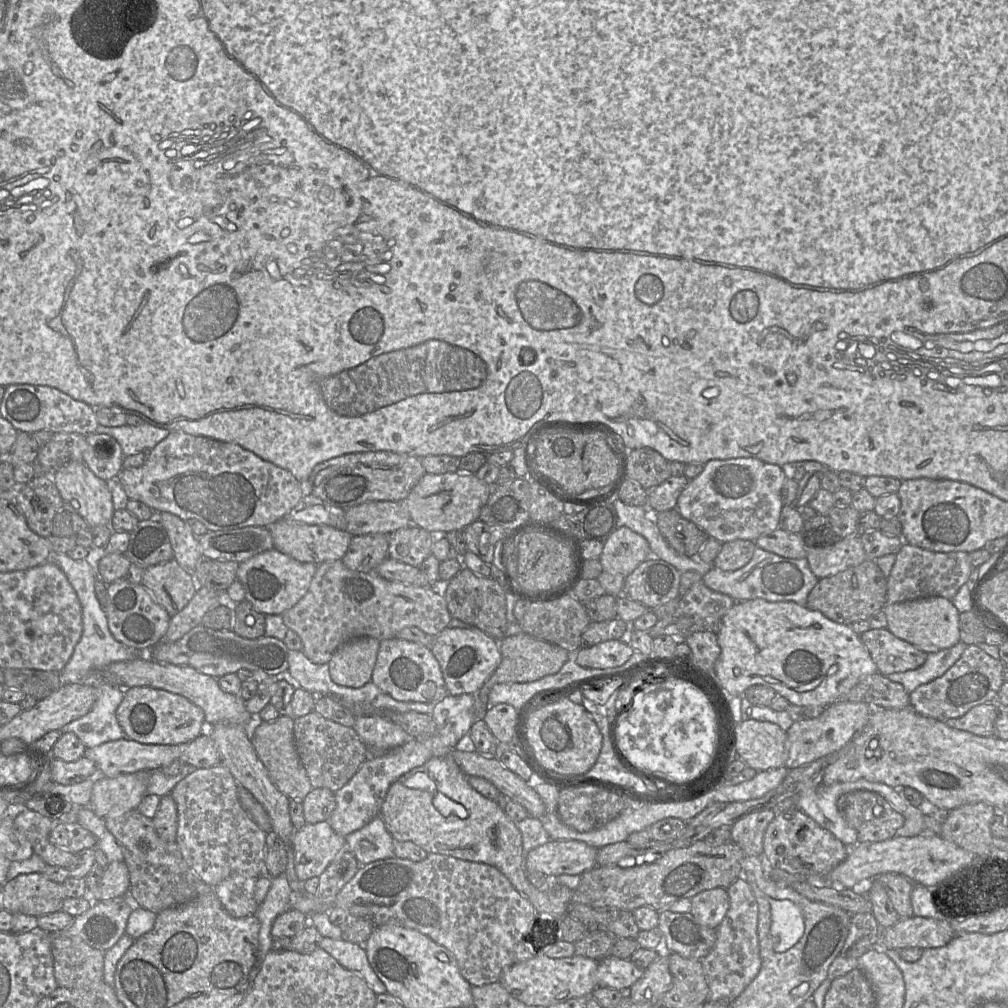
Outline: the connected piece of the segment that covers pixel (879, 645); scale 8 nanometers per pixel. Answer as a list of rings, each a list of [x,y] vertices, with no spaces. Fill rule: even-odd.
[[[871,628],[860,637],[878,672],[884,676],[914,670],[923,665],[927,659],[928,653],[896,637],[887,628]]]

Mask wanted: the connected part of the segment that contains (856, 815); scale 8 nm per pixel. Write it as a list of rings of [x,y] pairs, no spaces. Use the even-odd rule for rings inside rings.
[[[853,790],[842,794],[839,811],[856,830],[859,843],[879,842],[892,838],[905,823],[903,813],[896,810],[882,795],[869,790]]]

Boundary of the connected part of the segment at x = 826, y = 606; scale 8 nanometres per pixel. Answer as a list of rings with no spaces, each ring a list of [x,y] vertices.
[[[865,560],[835,575],[818,579],[807,596],[805,606],[820,611],[835,622],[851,624],[860,620],[868,620],[872,614],[882,610],[886,604],[887,577],[874,560]]]

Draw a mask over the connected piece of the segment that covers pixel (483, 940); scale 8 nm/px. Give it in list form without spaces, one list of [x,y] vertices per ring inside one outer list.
[[[434,853],[428,854],[420,862],[393,857],[363,865],[332,903],[322,902],[318,896],[303,889],[291,890],[289,895],[288,909],[298,910],[307,917],[316,913],[328,914],[333,907],[342,908],[349,918],[367,919],[374,925],[400,925],[428,936],[454,955],[461,975],[474,987],[499,982],[504,971],[517,962],[515,946],[523,940],[536,944],[539,934],[537,938],[535,936],[540,925],[554,925],[540,918],[532,904],[517,892],[497,868]]]

